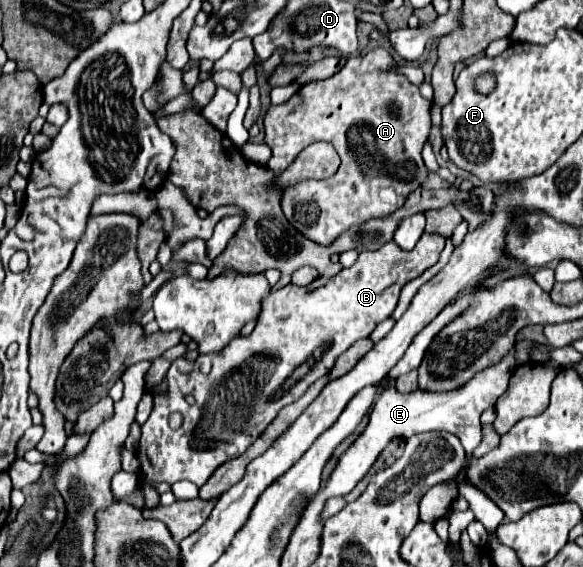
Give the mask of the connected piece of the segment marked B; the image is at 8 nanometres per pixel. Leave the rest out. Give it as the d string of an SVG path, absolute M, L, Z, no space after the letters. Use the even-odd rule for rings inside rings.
M424 232L410 252L398 248L394 240L378 250L362 252L354 266L342 268L332 278L318 278L304 288L288 284L282 290L268 294L268 302L264 302L266 308L258 316L254 332L248 338L238 336L232 340L232 344L228 344L220 356L198 356L196 362L182 358L174 360L168 370L168 396L154 398L152 414L142 426L142 438L136 450L142 474L140 482L144 482L140 484L140 492L144 494L144 508L156 508L160 504L160 494L156 492L154 484L190 480L196 486L202 486L220 464L234 458L236 454L240 456L252 444L252 440L256 440L256 436L260 436L260 432L264 432L264 428L276 418L282 406L298 400L314 380L332 368L344 350L348 350L360 338L370 338L374 328L392 316L402 286L420 276L426 268L434 266L444 244L446 238L442 234ZM170 412L180 412L184 416L184 422L178 430L168 426Z

